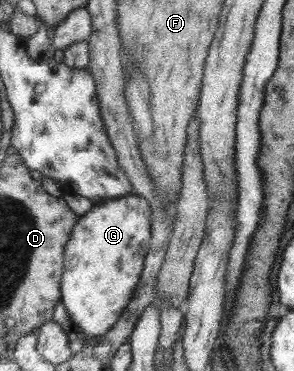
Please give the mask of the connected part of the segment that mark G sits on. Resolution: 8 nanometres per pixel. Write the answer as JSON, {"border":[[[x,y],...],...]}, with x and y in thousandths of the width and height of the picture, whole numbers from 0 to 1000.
{"border":[[[425,528],[320,553],[269,582],[224,652],[228,728],[214,728],[207,819],[255,889],[347,906],[425,841],[473,760],[507,658],[507,555],[486,531]]]}

